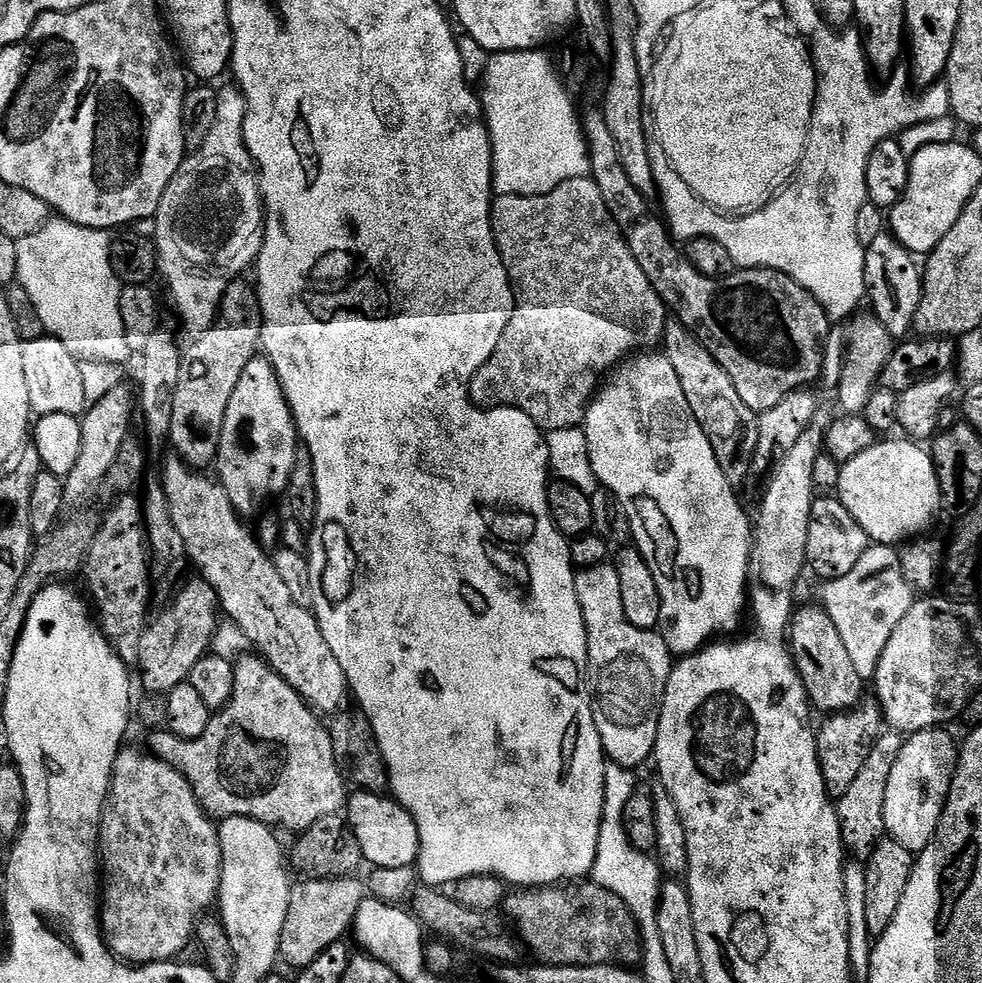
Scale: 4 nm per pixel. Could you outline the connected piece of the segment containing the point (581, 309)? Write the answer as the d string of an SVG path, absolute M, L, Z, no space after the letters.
M579 176L573 180L562 182L562 186L541 196L497 195L492 202L492 235L496 238L496 249L500 251L500 257L508 271L508 277L512 280L512 291L516 293L516 308L498 342L496 352L490 354L490 358L476 371L476 376L472 379L470 399L473 405L483 409L517 408L522 410L545 433L583 425L584 414L588 410L588 405L592 403L593 396L601 387L602 378L607 377L621 361L631 357L637 350L655 349L652 347L660 339L662 339L661 341L665 339L664 312L666 313L666 305L654 290L652 283L646 278L646 274L642 274L642 266L638 266L634 254L630 254L630 246L625 242L620 229L616 227L616 221L608 213L602 192L588 176Z

